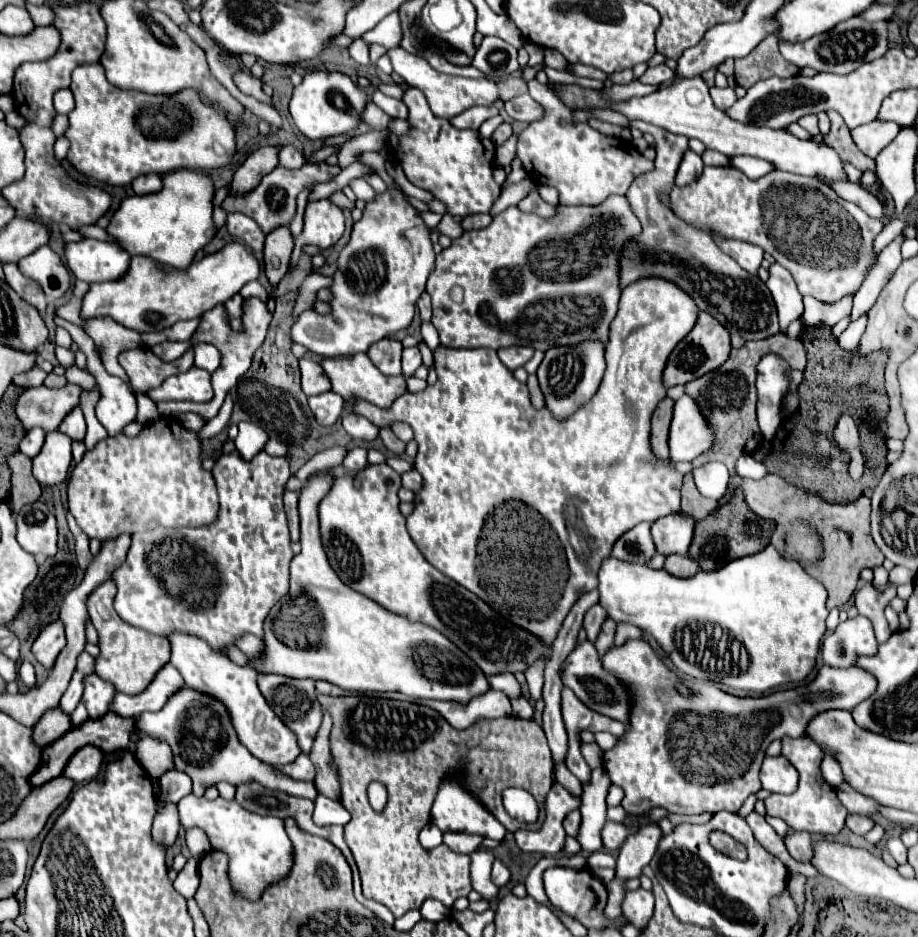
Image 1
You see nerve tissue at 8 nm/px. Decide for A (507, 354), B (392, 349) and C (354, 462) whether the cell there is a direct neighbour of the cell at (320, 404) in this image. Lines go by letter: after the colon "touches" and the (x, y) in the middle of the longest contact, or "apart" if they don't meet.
A: apart
B: apart
C: apart

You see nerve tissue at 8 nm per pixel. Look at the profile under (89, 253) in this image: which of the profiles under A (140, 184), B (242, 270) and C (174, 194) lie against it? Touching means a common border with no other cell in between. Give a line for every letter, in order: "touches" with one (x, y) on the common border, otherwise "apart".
A: apart
B: touches (113, 279)
C: touches (122, 249)

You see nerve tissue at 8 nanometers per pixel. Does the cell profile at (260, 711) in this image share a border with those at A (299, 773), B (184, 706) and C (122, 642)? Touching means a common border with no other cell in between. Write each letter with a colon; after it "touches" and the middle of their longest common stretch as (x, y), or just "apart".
A: touches (291, 762)
B: touches (232, 724)
C: touches (169, 647)

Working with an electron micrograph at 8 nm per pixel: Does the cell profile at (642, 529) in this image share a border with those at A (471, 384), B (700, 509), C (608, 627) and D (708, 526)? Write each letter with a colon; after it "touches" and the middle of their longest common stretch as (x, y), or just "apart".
A: touches (627, 531)
B: apart
C: apart
D: apart

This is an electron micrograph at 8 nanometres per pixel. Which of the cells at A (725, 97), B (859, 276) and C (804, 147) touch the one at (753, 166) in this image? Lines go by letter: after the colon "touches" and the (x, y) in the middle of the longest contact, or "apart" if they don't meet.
A: apart
B: touches (747, 175)
C: touches (755, 157)

